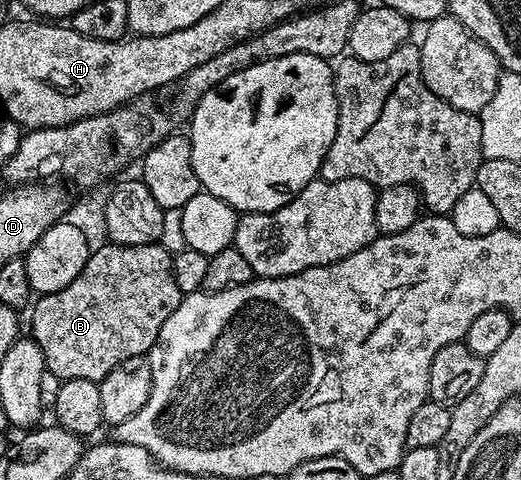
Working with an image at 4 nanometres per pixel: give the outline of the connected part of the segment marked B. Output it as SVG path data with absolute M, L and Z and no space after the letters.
M105 243L93 250L90 257L84 263L84 267L80 271L80 275L76 275L76 279L72 279L72 283L68 283L68 287L64 287L55 293L43 293L33 302L34 314L30 317L30 329L34 342L40 347L40 351L44 351L44 363L46 364L46 372L56 375L59 379L67 381L68 379L88 379L89 381L102 381L104 375L108 375L108 371L112 371L112 367L120 367L120 363L124 363L124 359L132 359L133 357L144 357L149 354L150 349L156 343L156 335L160 335L160 327L164 327L164 319L168 319L168 315L172 315L172 311L176 311L176 307L182 302L184 294L180 291L180 287L176 287L176 279L172 275L172 263L174 258L171 250L165 249L165 244L155 243L152 245L115 245L113 243Z

